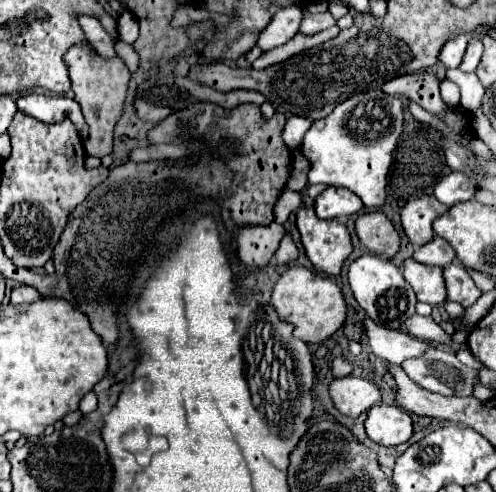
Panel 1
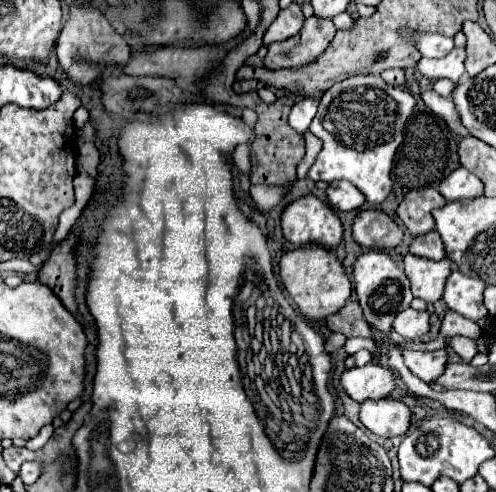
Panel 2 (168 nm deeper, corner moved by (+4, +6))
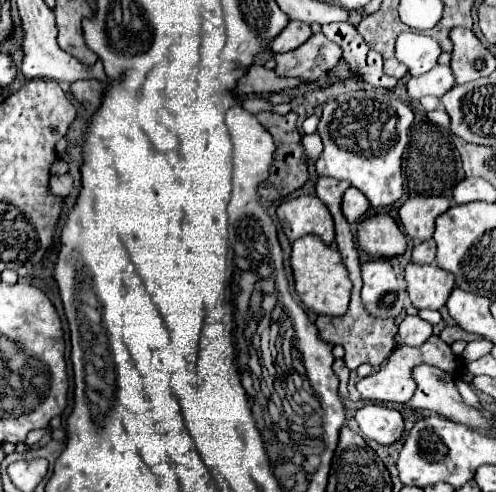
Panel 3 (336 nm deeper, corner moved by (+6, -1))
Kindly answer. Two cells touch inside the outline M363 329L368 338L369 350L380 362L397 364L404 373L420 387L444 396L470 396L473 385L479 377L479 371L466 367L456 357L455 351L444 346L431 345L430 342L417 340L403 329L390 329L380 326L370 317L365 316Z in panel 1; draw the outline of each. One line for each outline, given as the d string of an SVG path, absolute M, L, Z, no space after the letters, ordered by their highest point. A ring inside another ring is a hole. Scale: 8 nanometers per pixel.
M368 315L365 317L363 329L369 350L380 362L401 366L408 358L422 355L431 345L430 342L409 336L403 329L386 328L376 324Z
M430 345L422 355L408 358L401 364L404 373L420 387L444 396L470 396L479 371L466 367L456 357L455 351L444 346Z

